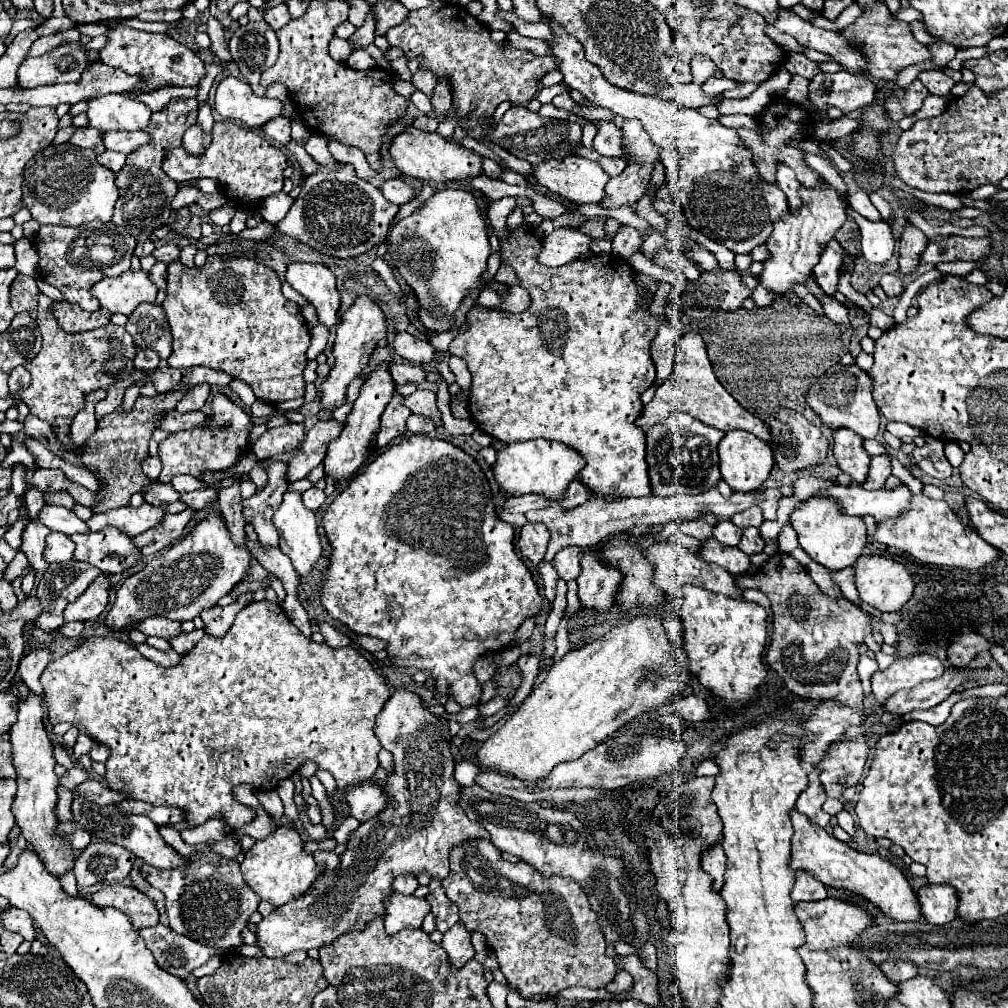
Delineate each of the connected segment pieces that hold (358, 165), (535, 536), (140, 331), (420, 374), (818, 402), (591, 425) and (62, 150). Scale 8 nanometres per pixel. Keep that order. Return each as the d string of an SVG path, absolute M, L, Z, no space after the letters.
M325 138L325 140L327 140L327 146L329 146L329 152L331 152L331 156L333 156L335 160L353 164L357 176L363 178L363 180L369 180L369 178L373 176L373 170L371 170L371 166L367 164L367 160L365 160L365 156L363 156L361 150L357 150L357 148L353 148L353 146L345 146L345 144L337 142L335 138Z
M529 522L519 532L517 548L533 564L539 564L545 556L547 542L549 542L549 530L545 530L545 526L541 526L541 522L535 522L535 524Z
M141 304L129 316L125 330L133 336L135 346L155 350L163 360L171 354L171 332L161 306Z
M391 362L389 372L395 380L395 384L405 384L405 382L417 382L421 384L425 380L425 370L421 366L413 364L401 364L401 362Z
M855 364L831 366L821 382L813 384L807 392L809 406L819 414L821 422L829 428L849 428L861 438L875 438L879 430L879 410L871 394L871 378Z
M509 230L501 240L501 264L515 270L519 286L531 296L531 306L513 314L477 304L467 314L467 330L457 334L449 344L449 352L467 362L473 378L469 414L483 432L507 444L547 438L575 448L587 462L579 478L597 496L649 496L645 432L635 426L635 420L643 410L641 394L655 380L651 342L657 334L657 326L665 324L667 318L657 318L643 306L637 272L627 260L615 254L595 254L551 268L537 262L537 250L541 250L541 238L535 236L533 230Z
M67 142L37 152L23 170L23 204L39 224L81 226L91 220L109 222L117 198L115 174L97 162L93 150L81 150Z

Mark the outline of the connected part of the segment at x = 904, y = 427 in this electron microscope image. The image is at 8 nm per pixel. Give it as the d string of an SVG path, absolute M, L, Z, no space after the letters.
M889 422L887 424L887 430L893 434L893 436L897 436L899 440L901 438L917 438L917 436L923 436L923 432L921 430L917 430L917 428L913 428L913 426L909 426L909 424L903 424L903 422Z

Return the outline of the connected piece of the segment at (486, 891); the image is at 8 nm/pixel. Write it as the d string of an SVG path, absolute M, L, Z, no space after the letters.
M467 840L465 844L461 844L459 848L453 848L451 852L451 872L449 876L441 882L443 890L447 892L447 898L451 902L455 902L459 906L459 922L463 926L467 926L469 932L481 932L485 934L487 938L487 946L495 952L497 960L499 960L499 970L505 974L505 978L509 980L509 984L517 986L521 996L525 998L531 998L533 994L547 994L547 996L555 996L559 994L561 990L569 988L569 986L585 986L585 988L603 988L607 982L611 982L617 974L617 964L613 962L613 958L609 958L605 954L605 940L603 940L603 932L597 924L597 914L591 910L589 902L587 902L587 896L581 892L579 884L575 884L571 878L561 878L561 876L555 876L555 878L545 878L541 876L533 866L517 866L517 864L511 864L507 860L501 858L501 852L491 844L491 840Z

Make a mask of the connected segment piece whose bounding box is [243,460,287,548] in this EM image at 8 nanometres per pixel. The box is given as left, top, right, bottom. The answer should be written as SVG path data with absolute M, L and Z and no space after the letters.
M259 460L267 468L267 488L253 494L251 498L243 500L243 514L247 522L251 522L257 530L259 542L265 548L277 548L277 530L271 522L273 514L277 512L277 506L281 506L281 498L287 490L285 482L285 462L281 460Z

